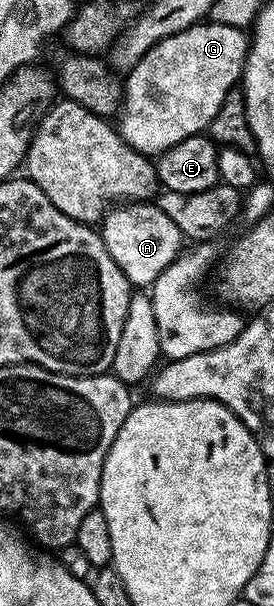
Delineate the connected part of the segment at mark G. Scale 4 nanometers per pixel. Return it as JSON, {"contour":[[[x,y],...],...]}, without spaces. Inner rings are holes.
{"contour":[[[207,19],[149,47],[149,51],[141,55],[139,62],[131,66],[125,77],[123,104],[117,117],[117,128],[125,143],[139,153],[158,155],[169,151],[169,147],[177,147],[181,139],[206,134],[225,95],[240,84],[248,44],[249,37],[244,30]]]}

